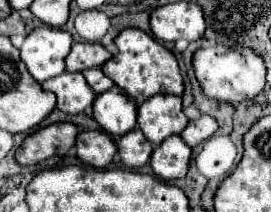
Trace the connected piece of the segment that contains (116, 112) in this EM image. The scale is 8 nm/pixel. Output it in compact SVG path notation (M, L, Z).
M113 86L113 90L97 94L93 118L113 136L127 134L137 126L137 102L133 102L121 88Z

